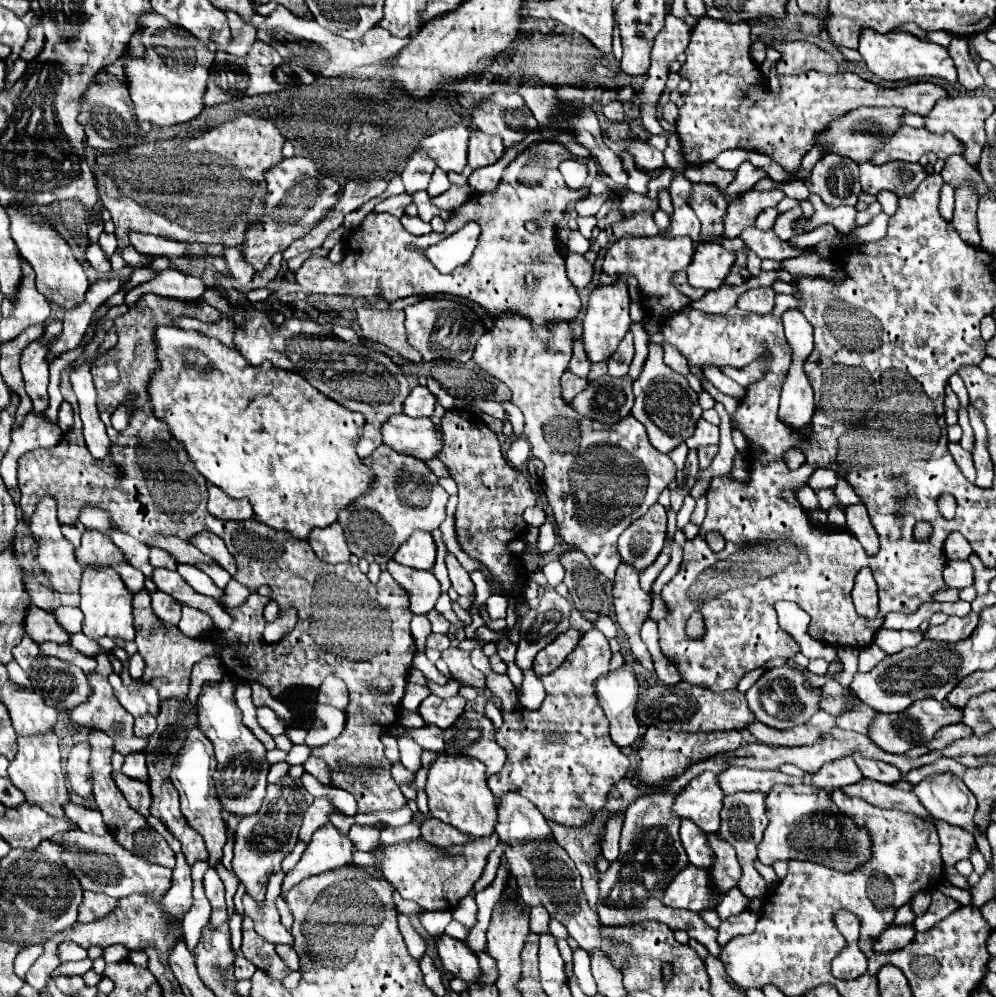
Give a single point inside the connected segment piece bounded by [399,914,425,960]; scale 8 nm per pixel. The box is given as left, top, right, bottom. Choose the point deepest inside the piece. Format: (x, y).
(416, 944)

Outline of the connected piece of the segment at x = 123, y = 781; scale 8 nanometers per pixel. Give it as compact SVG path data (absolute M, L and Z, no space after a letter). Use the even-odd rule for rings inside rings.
M113 772L113 778L117 782L117 788L127 798L129 806L133 810L139 810L143 816L149 816L149 808L151 808L151 790L149 790L149 784L143 782L143 780L131 780L123 772Z

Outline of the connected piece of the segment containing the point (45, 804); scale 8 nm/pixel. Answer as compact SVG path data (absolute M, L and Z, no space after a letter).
M45 734L45 736L29 736L29 738L19 738L19 752L15 760L9 764L9 778L11 782L25 794L25 798L43 808L49 816L55 818L65 818L63 816L63 804L69 802L69 790L67 790L67 780L61 770L61 758L59 758L59 746L57 746L57 736Z

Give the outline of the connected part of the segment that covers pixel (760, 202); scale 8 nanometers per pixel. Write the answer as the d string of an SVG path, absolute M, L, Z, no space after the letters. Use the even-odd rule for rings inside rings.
M771 190L771 192L743 192L739 198L733 198L733 202L727 206L727 212L723 216L723 234L725 238L737 238L743 228L753 226L757 214L765 208L777 206L785 198L783 190Z

